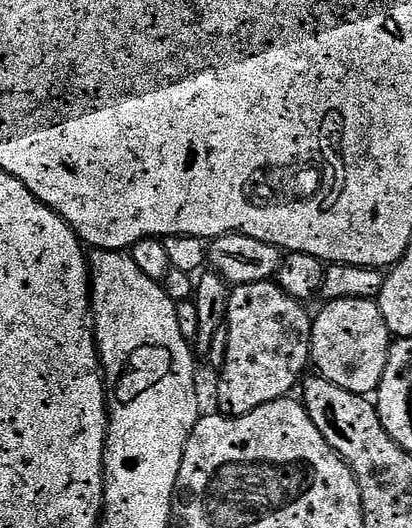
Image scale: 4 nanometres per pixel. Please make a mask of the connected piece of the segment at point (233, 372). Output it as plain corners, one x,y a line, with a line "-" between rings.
272,279
254,284
238,284
229,293
229,307
225,309
227,328
226,358
217,384
217,404
226,416
242,416
267,402
286,399
298,387
311,364
313,351
313,316
300,300
288,296

